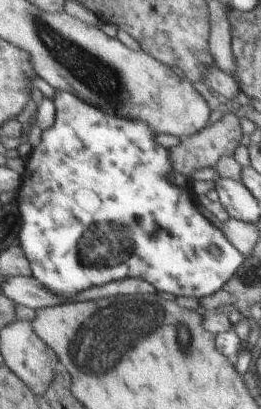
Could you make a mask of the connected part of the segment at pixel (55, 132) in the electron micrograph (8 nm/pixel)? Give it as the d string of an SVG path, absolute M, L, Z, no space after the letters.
M56 90L52 97L56 114L53 126L42 131L41 142L32 148L30 156L25 160L25 169L22 173L22 185L17 192L19 213L21 214L21 228L19 231L20 248L24 251L31 263L32 276L37 279L44 288L49 289L56 296L72 298L79 292L94 288L115 279L125 277L139 277L145 279L153 287L165 293L171 293L176 297L197 298L213 295L236 274L243 265L244 255L235 249L227 236L215 225L211 224L193 202L187 188L174 184L169 177L174 173L174 167L170 160L170 151L156 140L156 133L144 121L129 119L123 115L111 115L101 111L98 107L79 99L75 94Z

